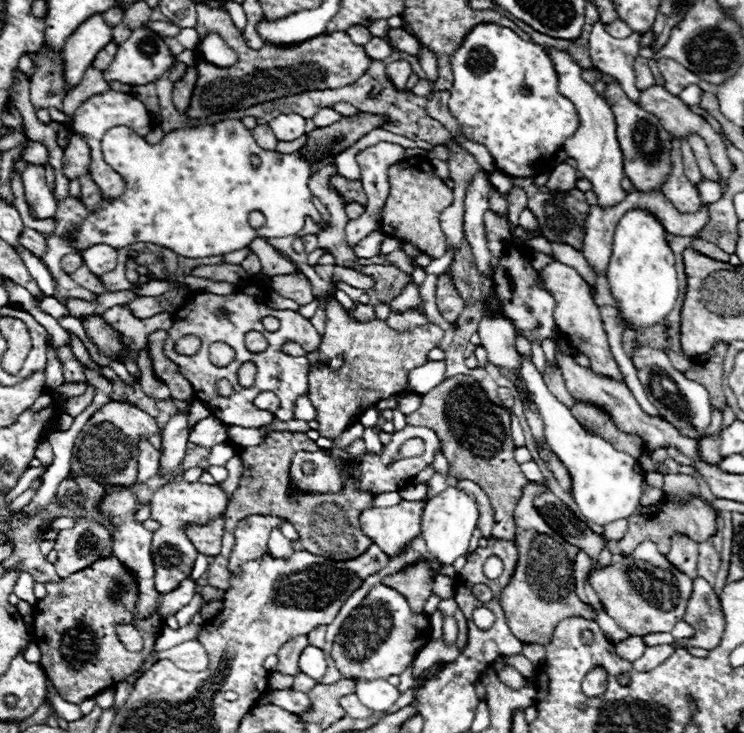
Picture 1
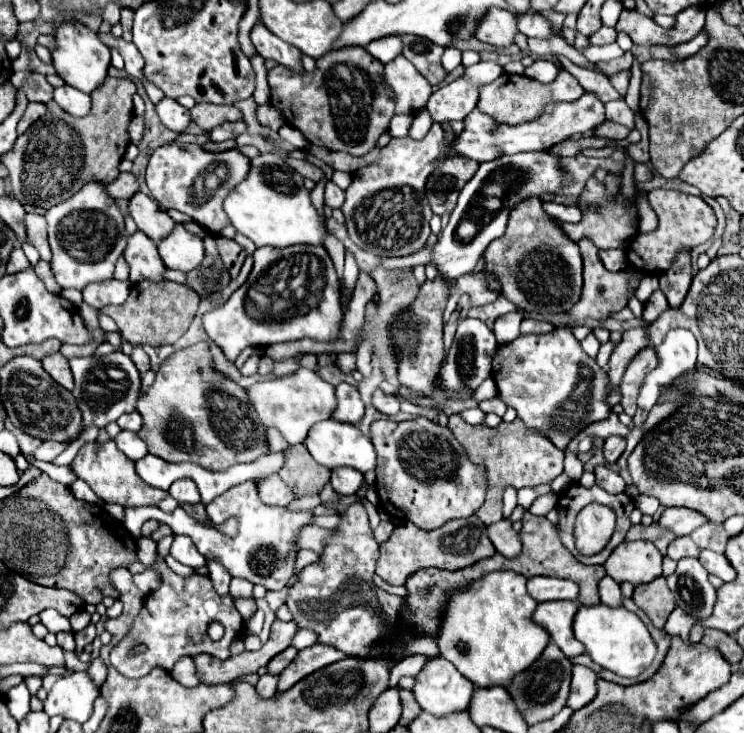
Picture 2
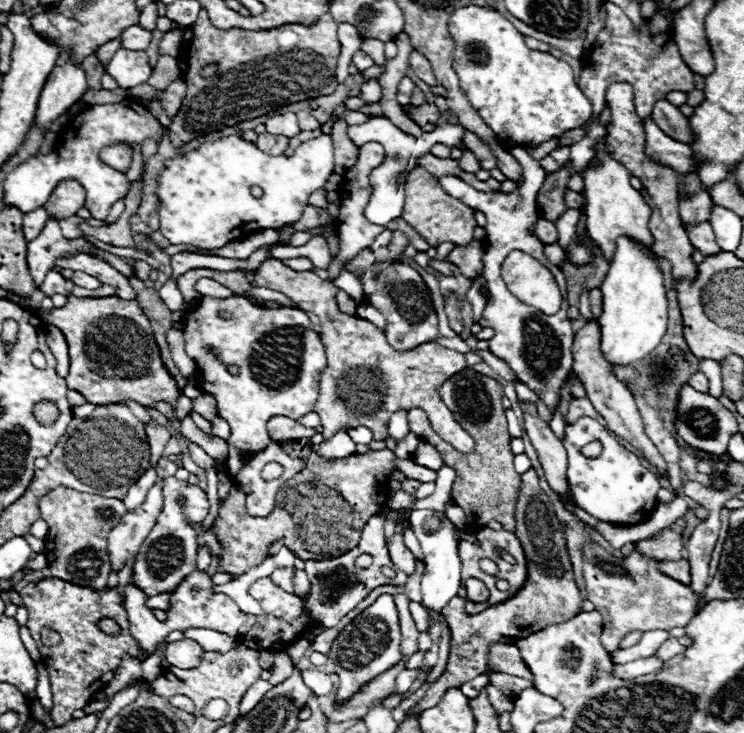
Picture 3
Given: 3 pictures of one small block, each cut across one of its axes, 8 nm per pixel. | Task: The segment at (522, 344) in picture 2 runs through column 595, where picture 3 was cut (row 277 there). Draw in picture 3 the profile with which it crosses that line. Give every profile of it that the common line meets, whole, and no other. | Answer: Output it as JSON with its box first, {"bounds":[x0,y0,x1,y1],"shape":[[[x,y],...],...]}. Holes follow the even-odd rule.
{"bounds":[362,262,440,352],"shape":[[[374,262],[372,270],[366,270],[362,274],[362,288],[364,288],[364,300],[366,304],[372,304],[376,310],[380,310],[386,318],[386,338],[392,348],[406,352],[410,348],[416,348],[424,342],[432,342],[440,336],[438,332],[438,316],[434,312],[432,296],[422,280],[422,276],[406,262]]]}

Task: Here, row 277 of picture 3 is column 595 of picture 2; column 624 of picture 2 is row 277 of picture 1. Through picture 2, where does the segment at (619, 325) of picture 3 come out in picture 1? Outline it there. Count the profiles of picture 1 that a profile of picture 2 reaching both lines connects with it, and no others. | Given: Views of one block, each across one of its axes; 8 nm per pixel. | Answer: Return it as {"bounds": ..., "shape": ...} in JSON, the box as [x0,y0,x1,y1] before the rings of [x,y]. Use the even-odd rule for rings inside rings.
{"bounds":[608,208,678,328],"shape":[[[632,208],[620,218],[614,230],[608,280],[612,296],[620,302],[618,310],[626,328],[630,328],[630,324],[658,324],[658,320],[664,320],[666,314],[674,308],[678,296],[676,260],[666,240],[666,228],[654,214]]]}

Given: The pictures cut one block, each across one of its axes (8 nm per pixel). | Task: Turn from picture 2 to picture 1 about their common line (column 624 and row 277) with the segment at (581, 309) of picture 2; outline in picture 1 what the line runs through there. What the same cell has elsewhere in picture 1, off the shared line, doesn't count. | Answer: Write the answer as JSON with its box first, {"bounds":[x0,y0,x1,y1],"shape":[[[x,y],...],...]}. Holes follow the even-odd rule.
{"bounds":[272,274,314,304],"shape":[[[284,274],[272,278],[272,290],[284,298],[294,300],[296,304],[310,304],[314,300],[312,286],[304,274]]]}

